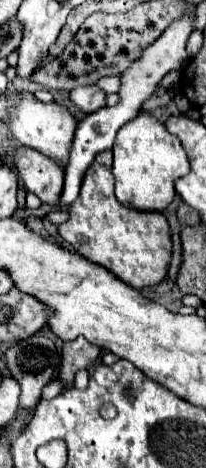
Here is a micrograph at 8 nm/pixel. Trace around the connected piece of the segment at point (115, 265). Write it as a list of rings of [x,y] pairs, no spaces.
[[[111,150],[97,154],[93,166],[83,178],[77,200],[69,208],[69,220],[59,226],[59,234],[81,256],[105,266],[123,282],[141,290],[159,284],[167,276],[173,254],[171,230],[161,212],[139,212],[117,202],[113,194],[111,158]]]

